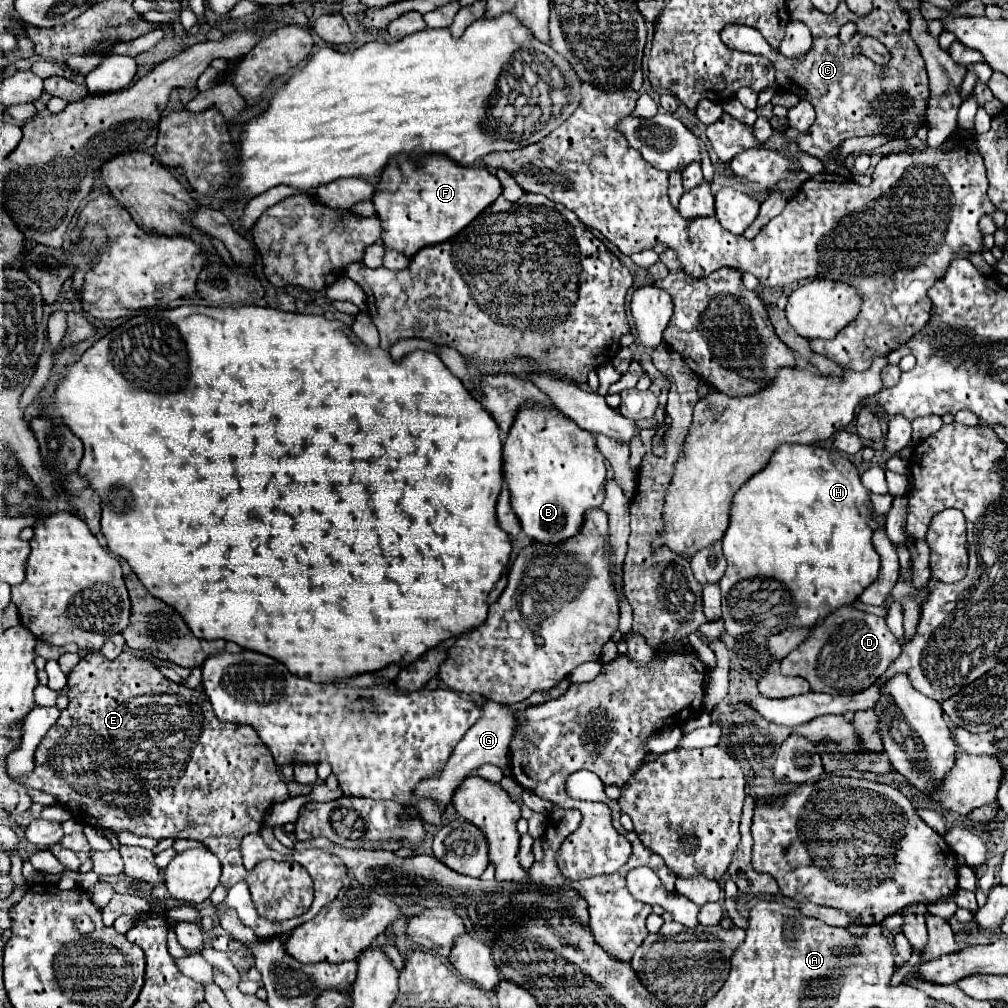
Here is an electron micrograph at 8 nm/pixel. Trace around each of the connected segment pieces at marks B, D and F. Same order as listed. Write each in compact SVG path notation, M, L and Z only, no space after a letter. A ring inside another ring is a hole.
M522 409L504 441L504 477L522 531L536 543L574 537L584 525L584 513L604 501L604 457L598 453L592 433L562 417L562 413Z
M842 607L820 625L812 627L808 637L780 661L782 675L798 675L810 683L812 691L842 695L860 693L884 675L888 665L900 655L900 643L892 635L884 617Z
M398 157L382 171L380 183L378 183L378 193L374 193L374 207L376 215L382 221L384 233L382 241L388 249L398 251L406 257L414 257L420 249L440 245L460 233L466 225L470 225L486 207L494 203L494 199L500 197L502 187L500 181L488 173L484 167L462 167L454 165L454 161L446 161L446 157L426 157L422 165L410 165L406 157Z

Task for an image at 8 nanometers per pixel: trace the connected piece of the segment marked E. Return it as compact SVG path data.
M122 651L114 661L102 657L102 653L88 653L80 659L80 663L72 669L72 673L68 675L68 707L62 711L62 715L58 717L58 721L48 729L48 733L44 735L44 739L40 741L36 755L34 755L34 771L26 777L26 783L34 789L40 789L44 793L54 795L70 813L74 819L78 819L84 825L92 825L92 827L104 827L110 831L130 831L134 835L146 835L152 839L164 839L164 837L184 837L184 839L196 839L200 843L204 843L222 863L222 879L220 883L224 883L226 887L234 885L234 881L244 879L248 873L242 865L242 855L240 855L240 843L242 837L248 833L258 833L266 813L272 809L274 803L282 803L290 797L286 783L278 777L278 769L274 765L272 753L266 749L264 745L264 759L262 759L262 741L260 737L254 733L254 729L250 729L248 725L230 725L230 723L222 723L218 721L218 717L212 711L212 705L206 697L204 691L198 689L188 689L184 683L180 683L178 687L174 683L170 683L168 679L148 679L148 673L156 673L156 667L140 657L130 657L128 651Z

